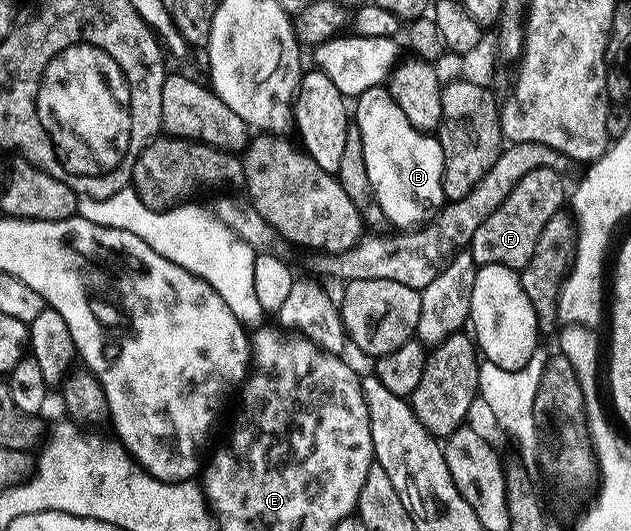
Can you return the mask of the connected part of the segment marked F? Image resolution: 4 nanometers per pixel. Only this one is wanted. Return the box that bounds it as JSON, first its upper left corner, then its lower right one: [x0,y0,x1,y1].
[469,168,564,270]

